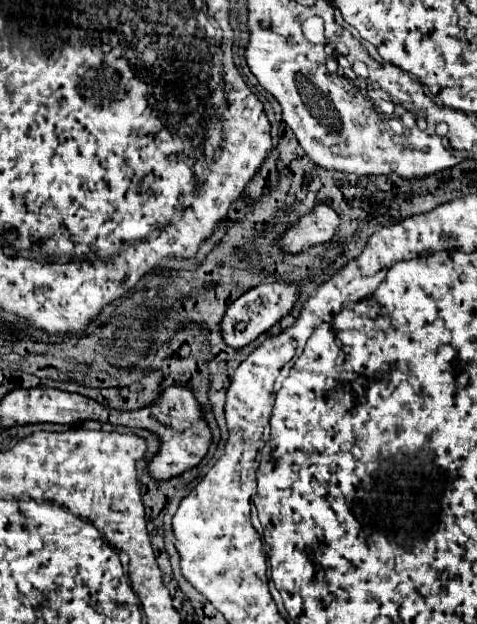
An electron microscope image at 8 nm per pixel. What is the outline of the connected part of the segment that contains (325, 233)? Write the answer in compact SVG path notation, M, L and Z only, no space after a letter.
M316 205L312 213L302 217L296 225L292 225L280 241L280 249L290 253L298 253L304 247L326 243L338 231L340 219L334 209L328 205Z

